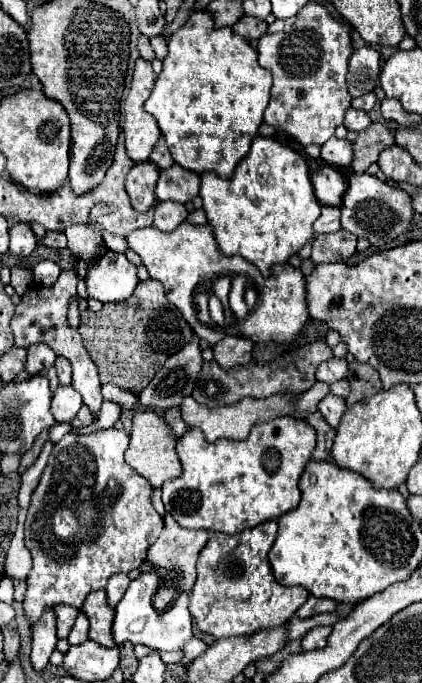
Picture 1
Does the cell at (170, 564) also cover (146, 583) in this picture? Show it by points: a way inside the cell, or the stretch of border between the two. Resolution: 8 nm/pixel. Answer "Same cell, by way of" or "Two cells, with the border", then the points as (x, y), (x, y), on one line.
Two cells, with the border (154, 570), (159, 570), (159, 572), (161, 572), (161, 574), (165, 576), (166, 580)

